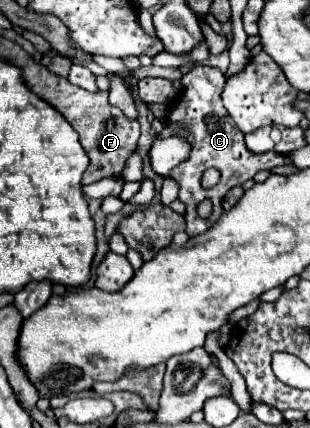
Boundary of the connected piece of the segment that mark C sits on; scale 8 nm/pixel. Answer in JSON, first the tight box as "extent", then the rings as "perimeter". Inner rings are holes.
{"extent":[166,66,290,238],"perimeter":[[[196,66],[192,68],[192,72],[184,74],[182,80],[182,90],[178,92],[176,100],[170,104],[168,108],[168,116],[166,120],[170,124],[186,124],[186,140],[192,146],[190,154],[184,162],[180,162],[176,168],[172,168],[170,178],[174,178],[180,186],[178,198],[188,206],[186,210],[186,232],[194,238],[202,232],[206,232],[208,228],[214,226],[214,222],[222,216],[222,198],[226,196],[226,192],[234,186],[244,184],[246,180],[250,180],[256,170],[272,170],[274,166],[280,164],[290,164],[290,160],[282,154],[276,152],[266,152],[266,154],[254,154],[246,148],[244,144],[244,134],[232,124],[232,118],[226,114],[224,106],[222,106],[222,98],[220,92],[224,88],[224,74],[218,68],[210,68],[210,66]],[[208,168],[216,168],[220,172],[220,180],[214,188],[204,190],[200,180],[204,170]],[[202,200],[210,200],[212,202],[212,214],[208,218],[200,218],[198,216],[198,204]]]}

